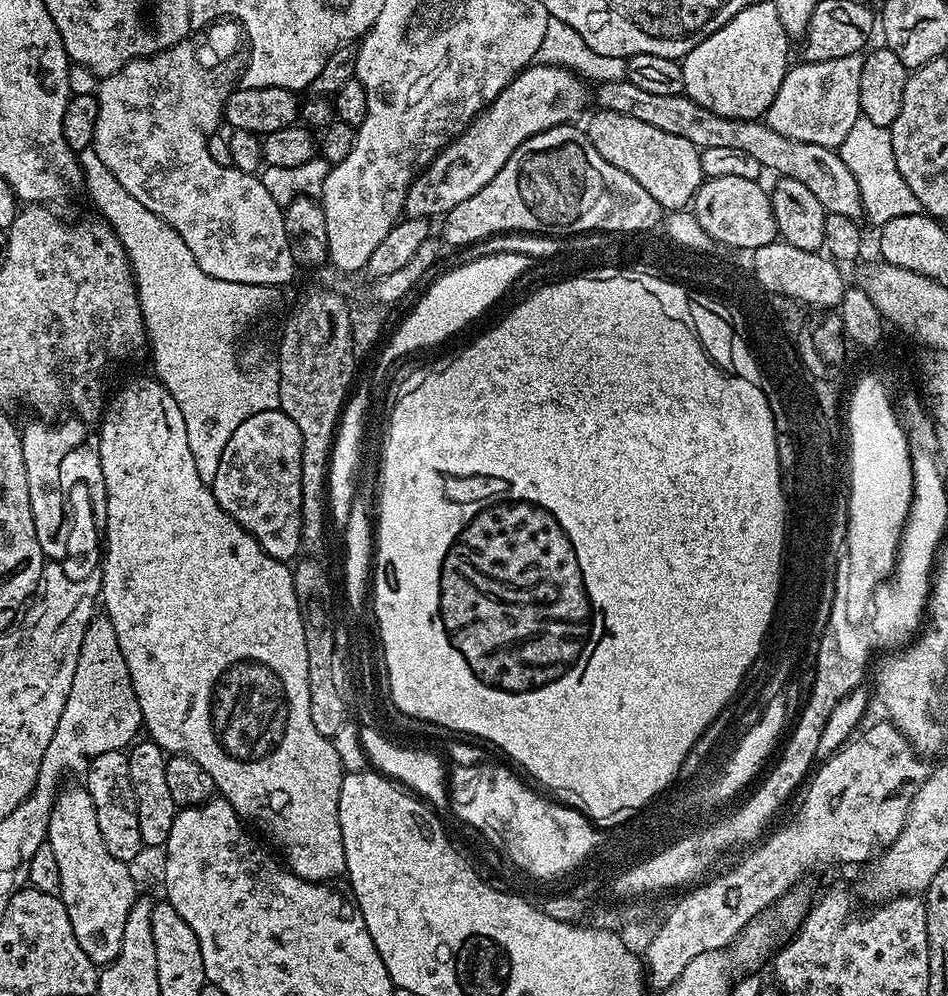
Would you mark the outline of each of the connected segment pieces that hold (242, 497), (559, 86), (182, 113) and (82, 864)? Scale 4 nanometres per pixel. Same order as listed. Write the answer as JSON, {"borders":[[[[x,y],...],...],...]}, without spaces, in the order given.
{"borders":[[[[280,409],[246,418],[226,442],[218,474],[210,482],[218,506],[276,560],[292,562],[302,545],[302,434]]],[[[536,62],[519,72],[467,130],[451,140],[412,181],[404,200],[404,212],[412,218],[443,218],[458,202],[466,202],[466,198],[478,194],[478,190],[506,166],[506,158],[510,158],[526,138],[575,121],[588,100],[590,104],[587,87],[589,85],[571,68],[561,68],[558,64]]],[[[224,18],[219,22],[209,24],[203,30],[193,31],[174,46],[156,52],[152,56],[143,56],[132,60],[126,66],[122,66],[122,70],[103,77],[99,81],[100,89],[95,89],[94,95],[98,102],[98,122],[94,126],[91,148],[98,154],[98,158],[102,158],[106,170],[110,170],[110,174],[114,174],[114,178],[118,182],[122,182],[122,186],[126,186],[126,190],[130,190],[130,194],[134,194],[134,198],[138,198],[138,202],[142,202],[142,206],[146,206],[146,210],[154,210],[154,214],[158,214],[158,218],[162,218],[176,231],[178,238],[182,238],[182,242],[186,242],[190,254],[194,254],[194,262],[198,262],[198,266],[202,266],[202,270],[206,270],[206,274],[210,274],[210,278],[222,278],[222,282],[277,286],[276,284],[290,283],[298,271],[296,259],[290,250],[290,242],[286,238],[283,207],[278,202],[274,202],[274,198],[270,198],[270,190],[266,190],[264,181],[259,175],[214,162],[214,158],[210,158],[208,149],[208,138],[221,127],[224,119],[224,103],[228,101],[228,96],[234,91],[234,85],[237,83],[245,63],[246,33],[243,27],[232,18]]],[[[64,786],[57,791],[56,801],[52,803],[52,813],[48,823],[46,842],[54,850],[54,859],[58,862],[58,878],[60,879],[59,898],[66,906],[66,914],[70,914],[70,926],[74,926],[74,938],[78,938],[78,946],[82,946],[82,954],[86,954],[86,958],[90,958],[90,962],[94,962],[98,966],[106,965],[116,957],[118,950],[122,950],[122,933],[126,930],[126,914],[130,914],[132,903],[138,899],[138,889],[134,879],[130,876],[127,863],[114,858],[114,854],[110,854],[110,850],[106,850],[106,842],[102,842],[102,830],[98,830],[98,814],[94,814],[94,802],[90,798],[87,787],[67,788],[67,786]]]]}

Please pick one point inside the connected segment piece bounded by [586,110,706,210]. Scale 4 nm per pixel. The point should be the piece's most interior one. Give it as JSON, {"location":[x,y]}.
{"location":[669,168]}

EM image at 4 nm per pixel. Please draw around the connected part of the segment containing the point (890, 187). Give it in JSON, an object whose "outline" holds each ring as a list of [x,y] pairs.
{"outline":[[[860,115],[850,134],[846,134],[846,142],[840,144],[838,151],[842,162],[850,166],[854,182],[858,182],[864,214],[869,221],[872,219],[876,224],[888,224],[891,220],[902,219],[903,216],[916,218],[921,215],[918,198],[914,198],[910,186],[906,186],[906,178],[898,174],[898,162],[894,162],[894,146],[889,129],[878,126],[870,122],[870,118]]]}

